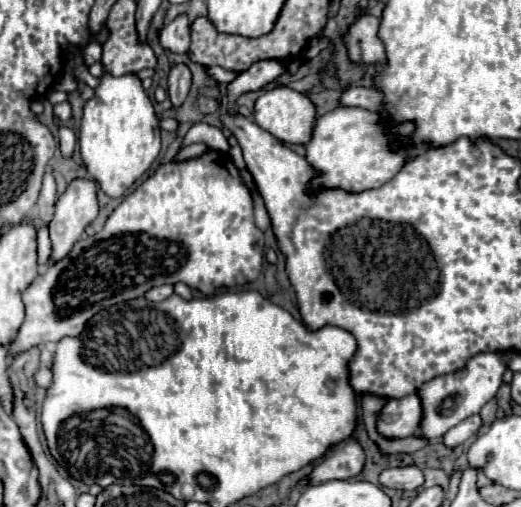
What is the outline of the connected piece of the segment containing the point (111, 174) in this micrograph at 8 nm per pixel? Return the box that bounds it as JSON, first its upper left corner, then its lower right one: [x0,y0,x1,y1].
[79,74,161,198]

